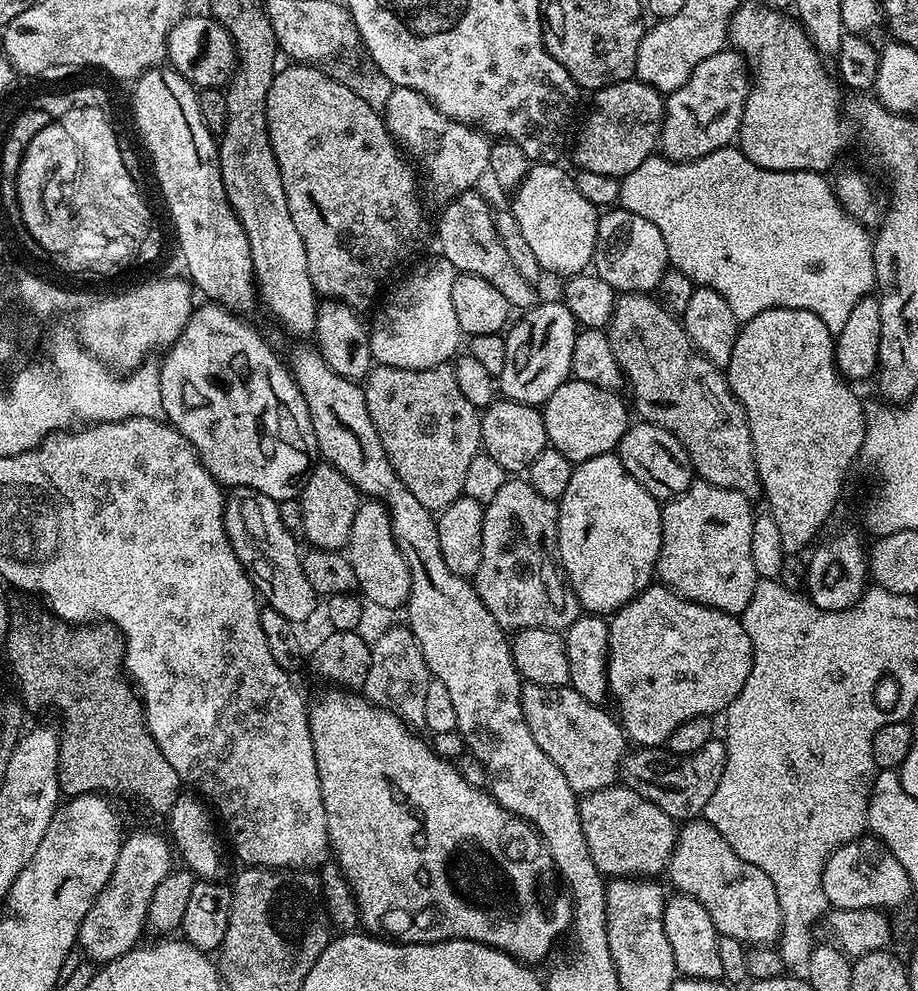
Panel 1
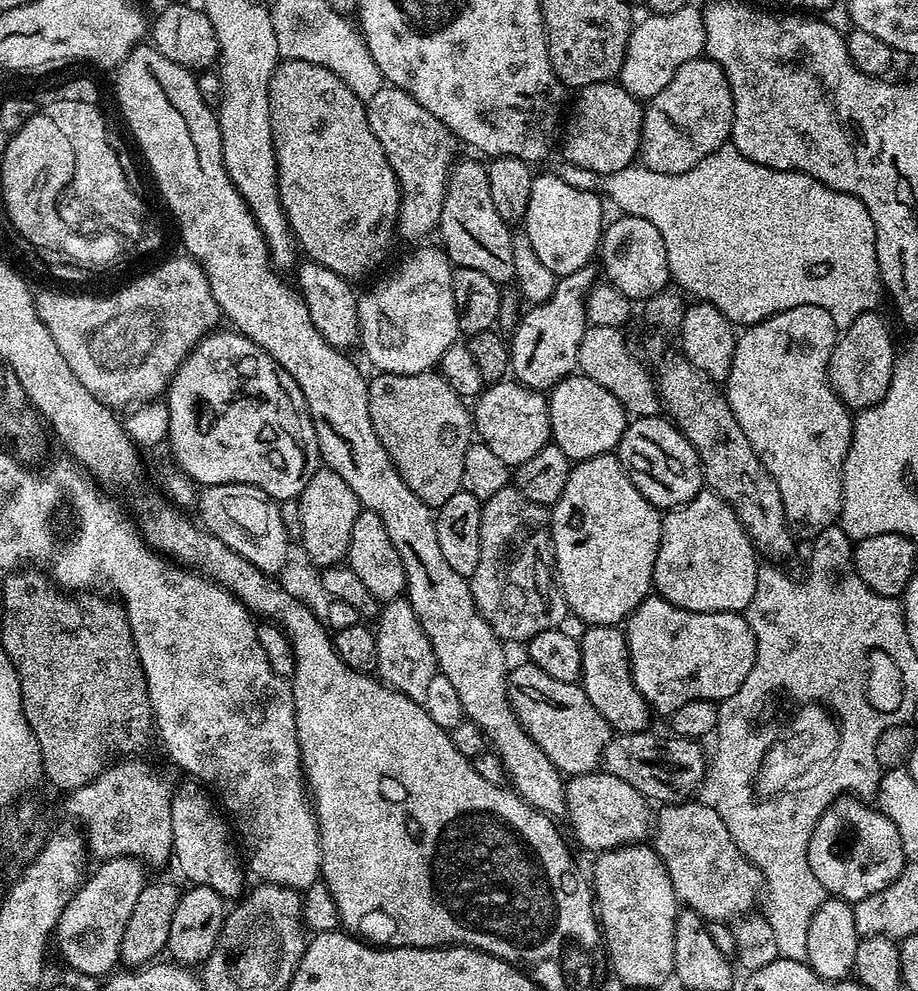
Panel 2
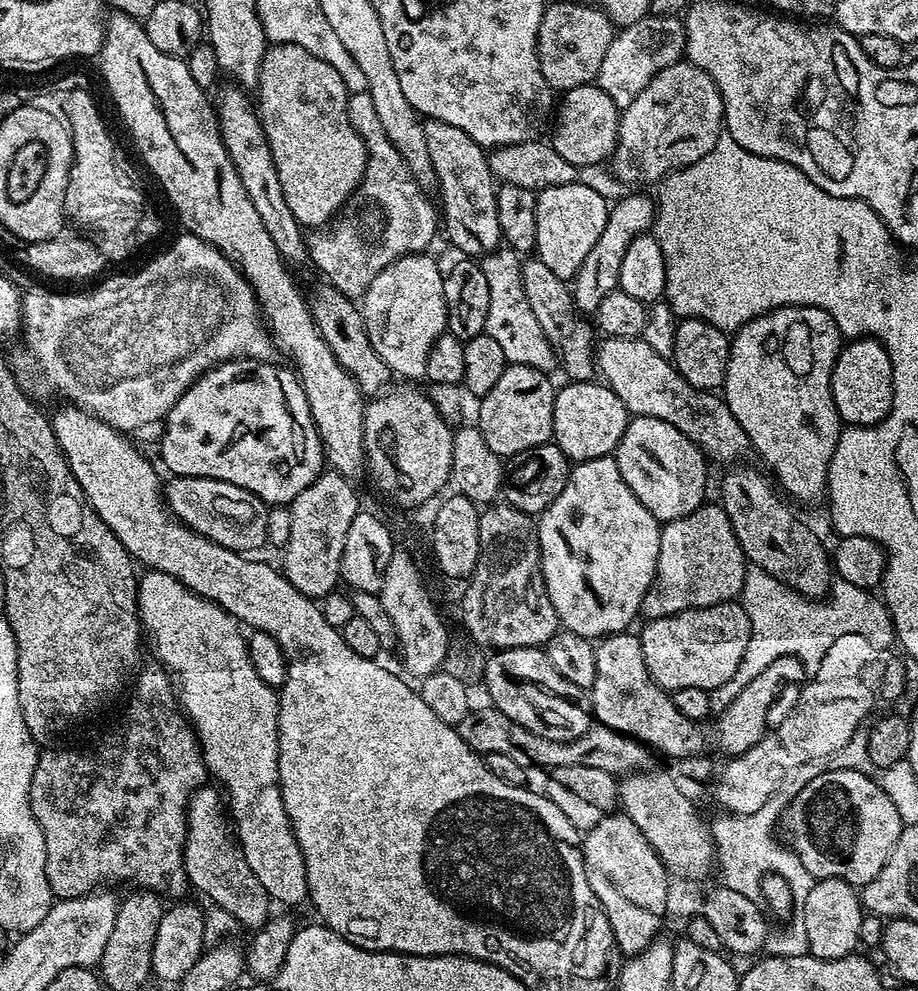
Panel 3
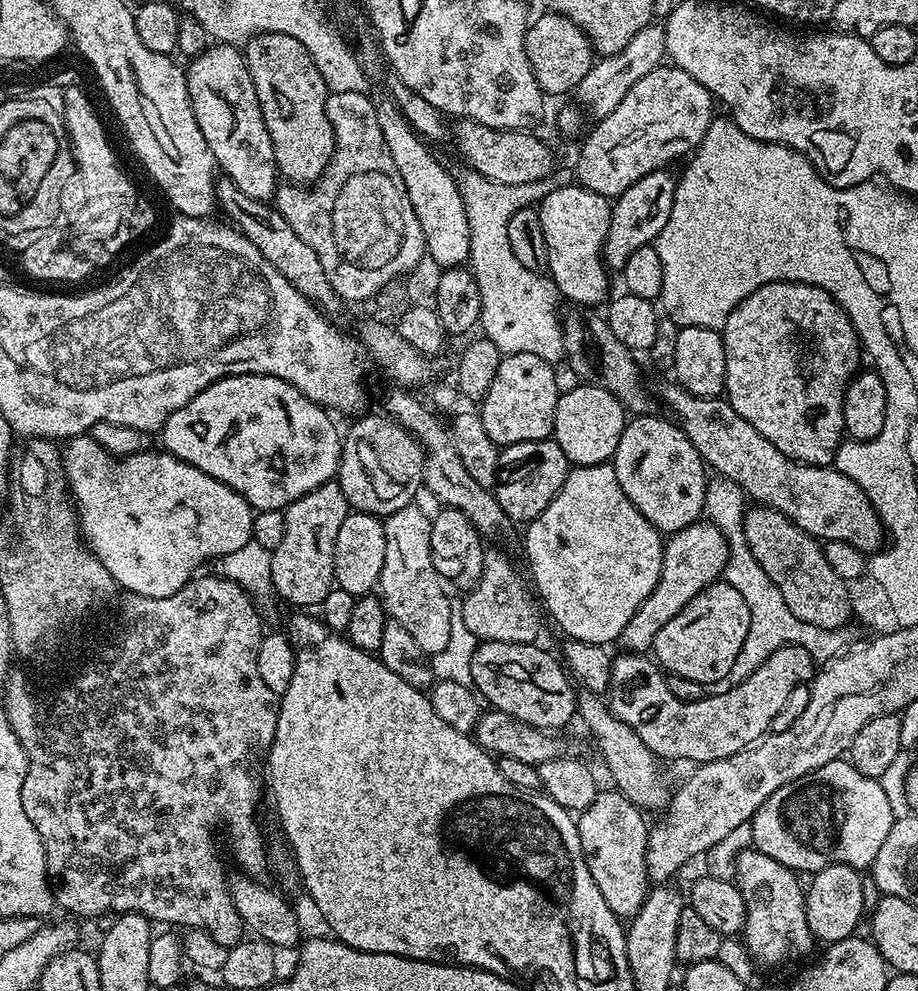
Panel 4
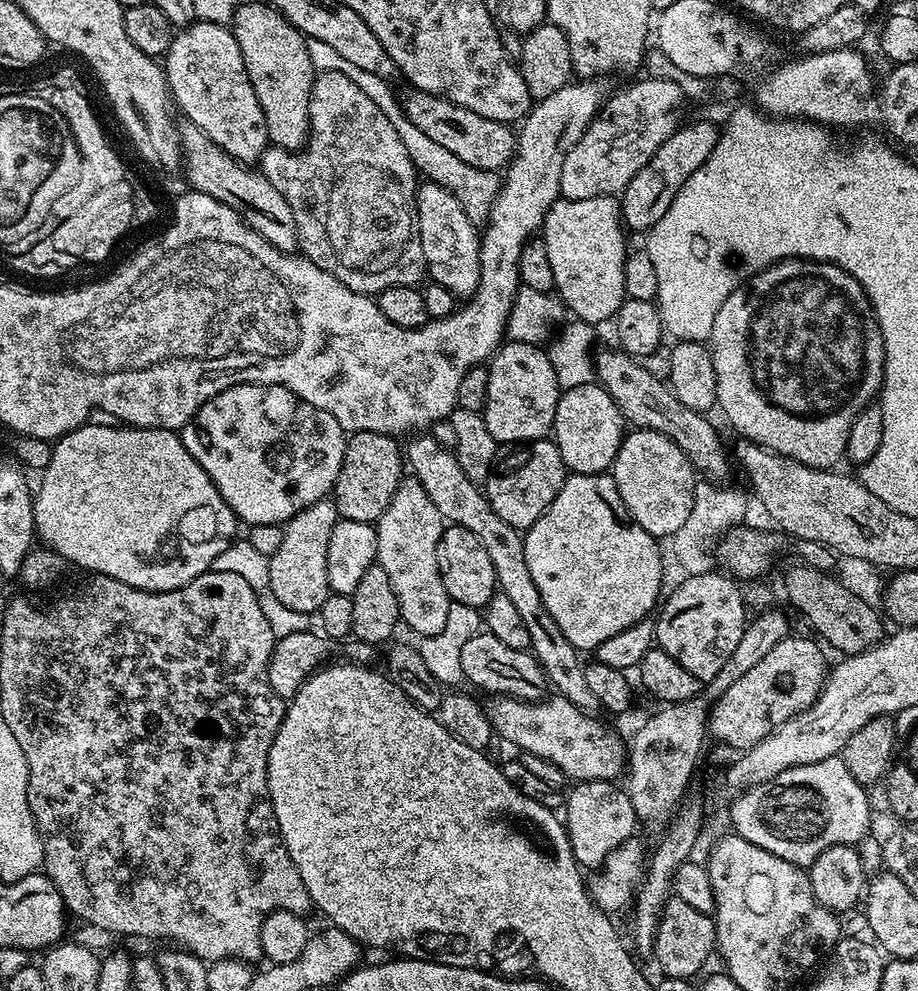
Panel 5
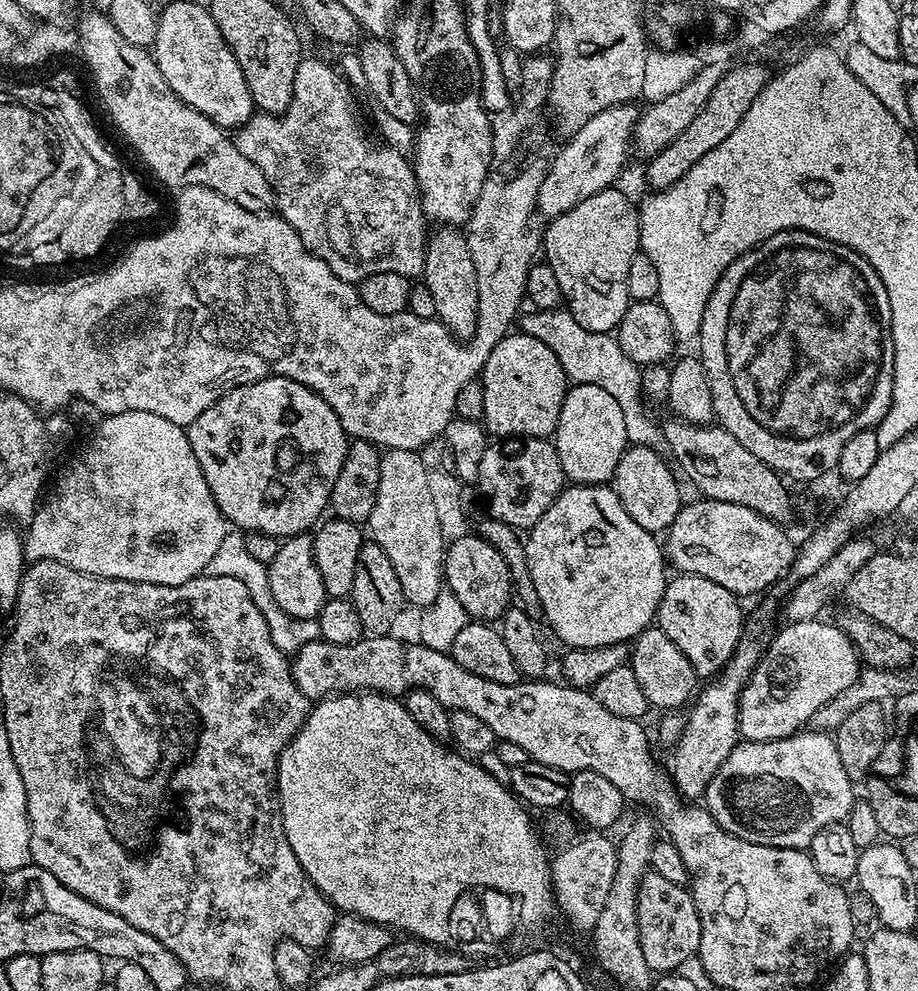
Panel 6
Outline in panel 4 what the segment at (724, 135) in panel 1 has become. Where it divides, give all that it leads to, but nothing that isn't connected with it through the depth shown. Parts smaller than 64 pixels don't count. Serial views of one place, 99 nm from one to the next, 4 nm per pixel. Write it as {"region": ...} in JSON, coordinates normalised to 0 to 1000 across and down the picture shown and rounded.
{"region":[[[720,67],[708,71],[704,79],[695,79],[695,83],[686,87],[682,99],[678,99],[678,103],[673,103],[673,107],[669,107],[669,111],[664,111],[660,119],[646,124],[645,134],[637,139],[636,146],[632,149],[632,158],[625,164],[626,181],[633,190],[647,192],[647,196],[663,200],[676,198],[683,190],[691,188],[691,184],[695,184],[695,180],[704,180],[704,176],[718,170],[728,170],[735,157],[748,158],[757,153],[769,131],[778,123],[776,105],[778,106],[776,94],[769,91],[769,87],[765,87],[765,83],[756,83],[756,79],[747,75],[747,71],[735,67]]]}

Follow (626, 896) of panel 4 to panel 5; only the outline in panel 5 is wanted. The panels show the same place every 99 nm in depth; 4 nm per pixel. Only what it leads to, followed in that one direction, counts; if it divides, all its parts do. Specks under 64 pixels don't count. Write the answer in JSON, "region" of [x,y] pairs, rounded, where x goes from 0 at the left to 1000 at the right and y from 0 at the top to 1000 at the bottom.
{"region":[[[662,787],[629,788],[617,799],[612,826],[627,871],[638,878],[657,873],[667,859],[688,846],[687,842],[692,834],[695,834],[693,818],[683,798],[676,792],[673,794],[672,790]]]}

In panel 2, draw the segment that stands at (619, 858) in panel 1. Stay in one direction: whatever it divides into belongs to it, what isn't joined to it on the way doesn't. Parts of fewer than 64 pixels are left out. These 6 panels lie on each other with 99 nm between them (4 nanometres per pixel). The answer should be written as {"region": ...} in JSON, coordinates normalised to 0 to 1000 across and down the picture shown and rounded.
{"region":[[[657,777],[639,779],[633,783],[624,783],[615,790],[614,799],[615,824],[623,834],[623,840],[627,843],[627,848],[644,862],[662,860],[667,856],[678,855],[683,852],[695,852],[703,847],[700,845],[708,840],[708,832],[711,830],[712,823],[706,814],[707,808],[702,805],[699,800],[691,797],[685,790],[671,785]]]}

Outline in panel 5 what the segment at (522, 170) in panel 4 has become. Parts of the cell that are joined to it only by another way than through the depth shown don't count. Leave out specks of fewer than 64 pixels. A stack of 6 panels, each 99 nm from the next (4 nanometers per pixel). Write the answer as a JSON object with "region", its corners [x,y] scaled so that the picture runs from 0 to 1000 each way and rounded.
{"region":[[[446,88],[443,92],[444,94],[435,98],[436,107],[442,119],[465,138],[512,168],[541,175],[552,171],[562,154],[563,139],[563,134],[554,126],[538,119],[525,119],[525,115],[516,115],[516,111],[508,111],[484,97],[474,97],[451,88]]]}

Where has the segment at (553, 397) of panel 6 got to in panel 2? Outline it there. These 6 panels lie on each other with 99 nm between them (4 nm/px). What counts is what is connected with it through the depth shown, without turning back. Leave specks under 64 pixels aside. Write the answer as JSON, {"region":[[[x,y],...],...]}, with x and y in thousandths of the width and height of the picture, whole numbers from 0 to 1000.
{"region":[[[558,381],[531,388],[517,401],[516,411],[513,413],[516,436],[522,447],[528,448],[540,461],[547,462],[547,466],[556,470],[582,462],[582,458],[586,458],[586,454],[594,452],[601,444],[597,406],[598,401],[592,395],[574,392],[572,387],[564,387]]]}

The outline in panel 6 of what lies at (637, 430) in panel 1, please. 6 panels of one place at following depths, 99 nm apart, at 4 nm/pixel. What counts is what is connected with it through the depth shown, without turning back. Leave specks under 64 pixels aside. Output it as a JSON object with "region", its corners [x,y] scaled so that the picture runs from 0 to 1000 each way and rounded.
{"region":[[[685,450],[681,452],[678,462],[673,462],[673,470],[664,485],[682,519],[686,519],[686,523],[691,523],[699,535],[711,539],[722,538],[732,530],[743,512],[739,501],[737,477],[733,469],[727,463],[723,465],[721,460],[712,453]]]}

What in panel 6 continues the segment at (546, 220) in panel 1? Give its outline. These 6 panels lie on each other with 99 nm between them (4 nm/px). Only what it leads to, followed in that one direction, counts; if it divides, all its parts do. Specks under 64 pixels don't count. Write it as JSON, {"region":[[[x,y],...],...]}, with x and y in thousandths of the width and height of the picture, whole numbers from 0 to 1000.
{"region":[[[668,188],[638,200],[638,204],[630,204],[625,212],[617,212],[617,216],[602,218],[596,223],[597,231],[594,229],[590,234],[590,258],[595,265],[601,269],[603,276],[608,280],[608,289],[612,289],[614,307],[620,317],[629,323],[631,329],[636,329],[638,333],[666,336],[674,331],[678,321],[682,317],[685,309],[684,294],[682,293],[682,275],[686,268],[686,260],[697,253],[697,216],[694,207],[688,207],[688,202],[680,194],[674,194],[674,189]]]}

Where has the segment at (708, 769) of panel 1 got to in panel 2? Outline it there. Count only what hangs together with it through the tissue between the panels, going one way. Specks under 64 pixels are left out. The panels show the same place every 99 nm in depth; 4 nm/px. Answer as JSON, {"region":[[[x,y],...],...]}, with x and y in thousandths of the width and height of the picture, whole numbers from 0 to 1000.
{"region":[[[710,738],[674,740],[668,742],[655,763],[657,778],[669,781],[699,800],[702,805],[716,811],[744,810],[761,796],[770,775],[769,761],[759,748],[745,744],[719,745]]]}

